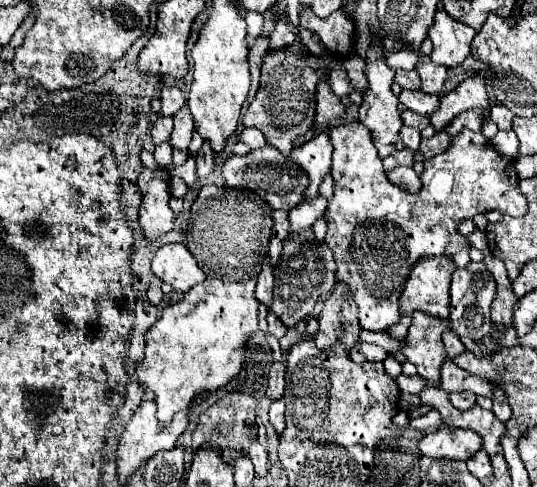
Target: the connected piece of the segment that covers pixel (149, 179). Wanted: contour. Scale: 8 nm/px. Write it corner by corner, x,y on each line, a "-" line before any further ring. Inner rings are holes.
143,168
139,176
139,188
145,194
139,206
139,224
147,240
157,240
159,236
173,230
175,214
167,206
169,192
169,174
161,168
159,172
151,172

